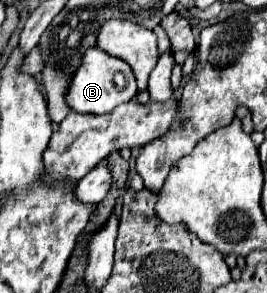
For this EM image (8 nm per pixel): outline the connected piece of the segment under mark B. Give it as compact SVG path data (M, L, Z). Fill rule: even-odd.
M91 47L83 53L81 65L75 69L75 73L71 77L65 99L67 99L69 109L73 109L77 113L107 113L107 111L115 109L115 105L131 101L135 95L137 95L137 83L135 83L131 67L123 59L109 55L109 53L101 51L99 47ZM117 71L127 75L127 87L125 89L117 89L113 83L113 77Z

